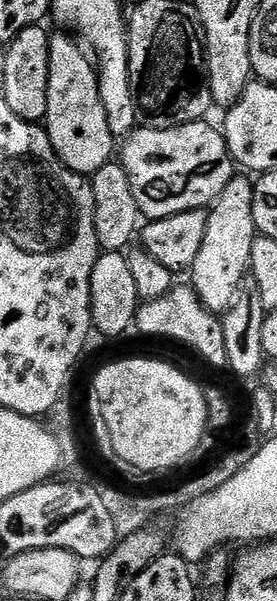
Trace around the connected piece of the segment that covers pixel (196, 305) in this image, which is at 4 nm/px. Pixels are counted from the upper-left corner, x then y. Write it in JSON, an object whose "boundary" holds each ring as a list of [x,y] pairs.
{"boundary":[[[173,286],[169,292],[162,294],[162,298],[143,301],[140,307],[136,309],[134,328],[135,331],[140,331],[144,336],[157,336],[160,340],[177,340],[178,343],[193,348],[206,363],[213,364],[214,367],[221,368],[221,370],[227,369],[226,342],[222,334],[220,320],[205,308],[202,301],[196,297],[196,291],[190,286],[184,286],[184,288]]]}

